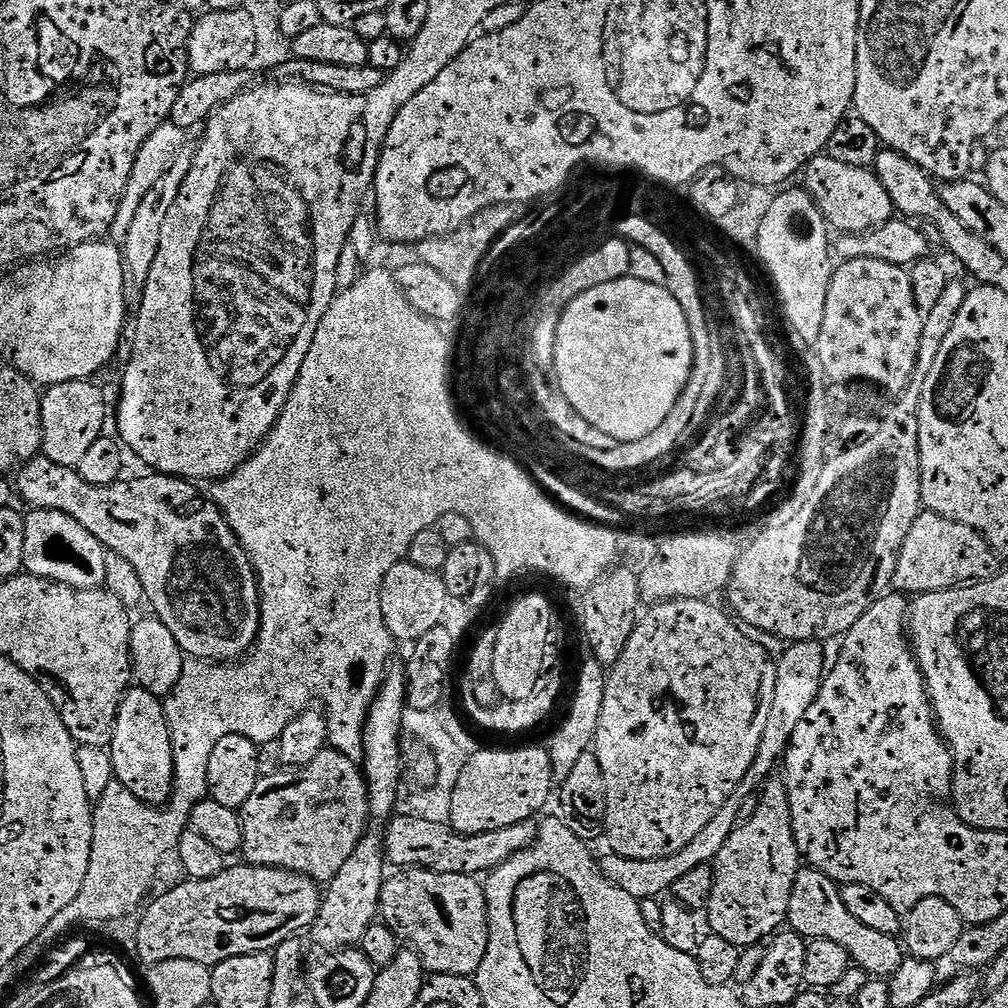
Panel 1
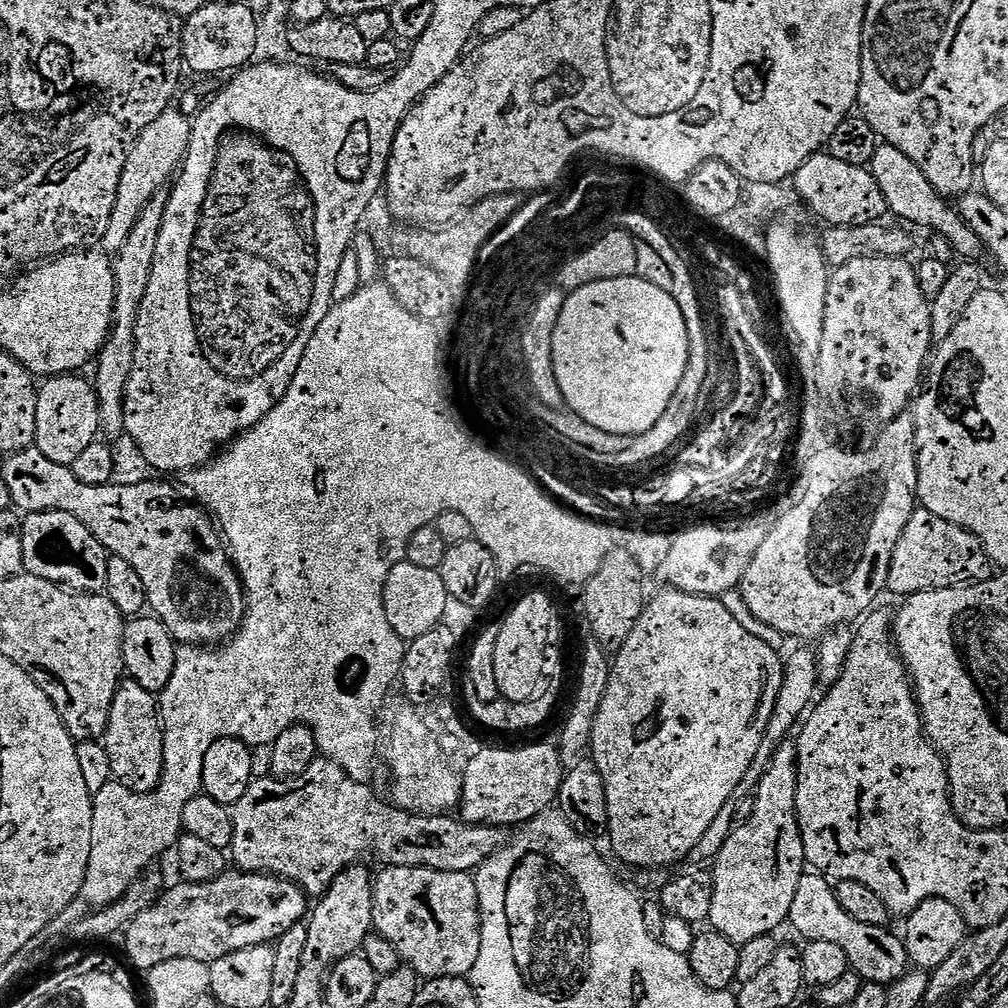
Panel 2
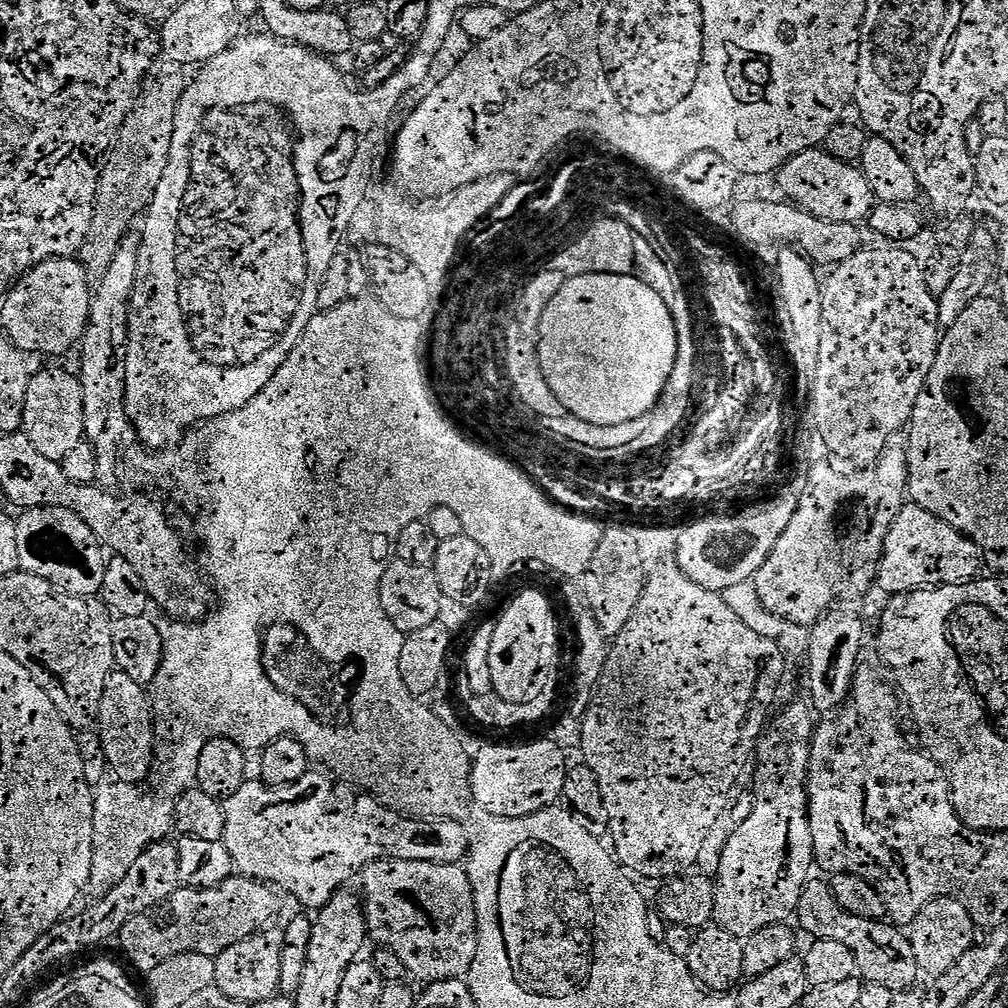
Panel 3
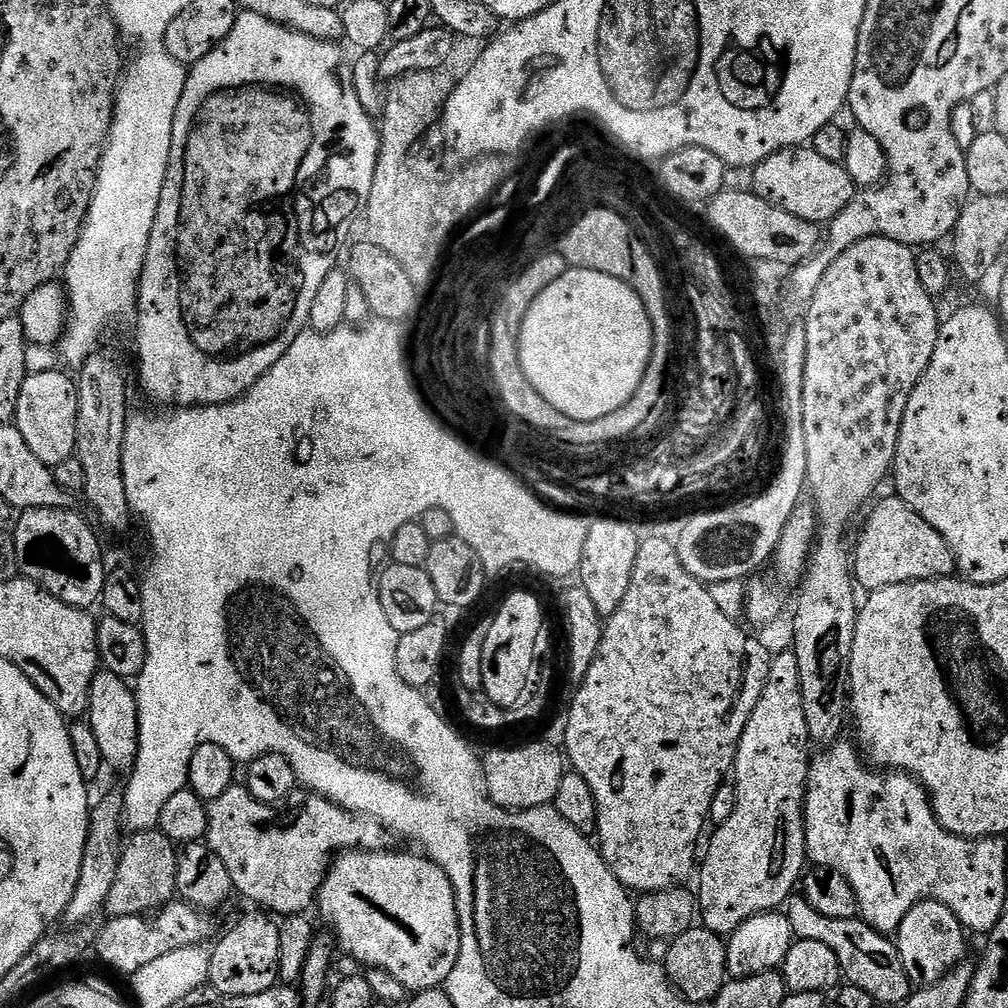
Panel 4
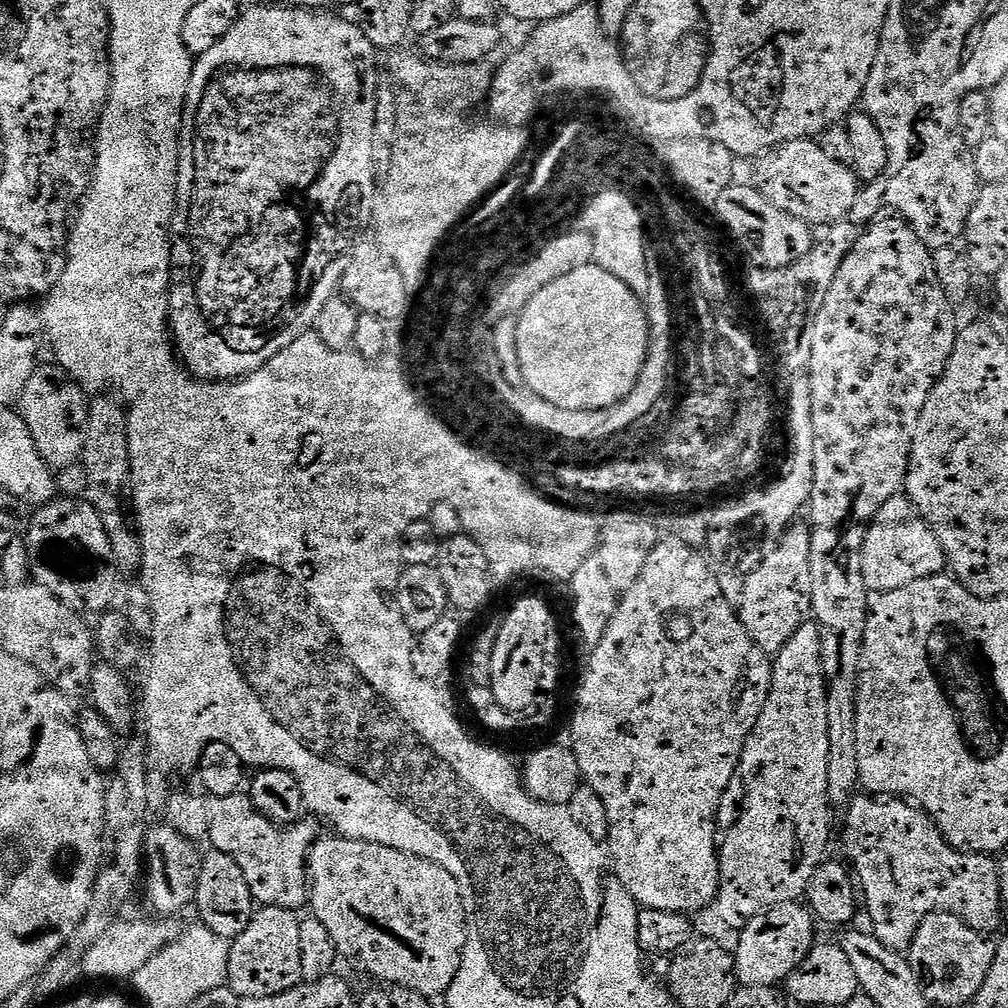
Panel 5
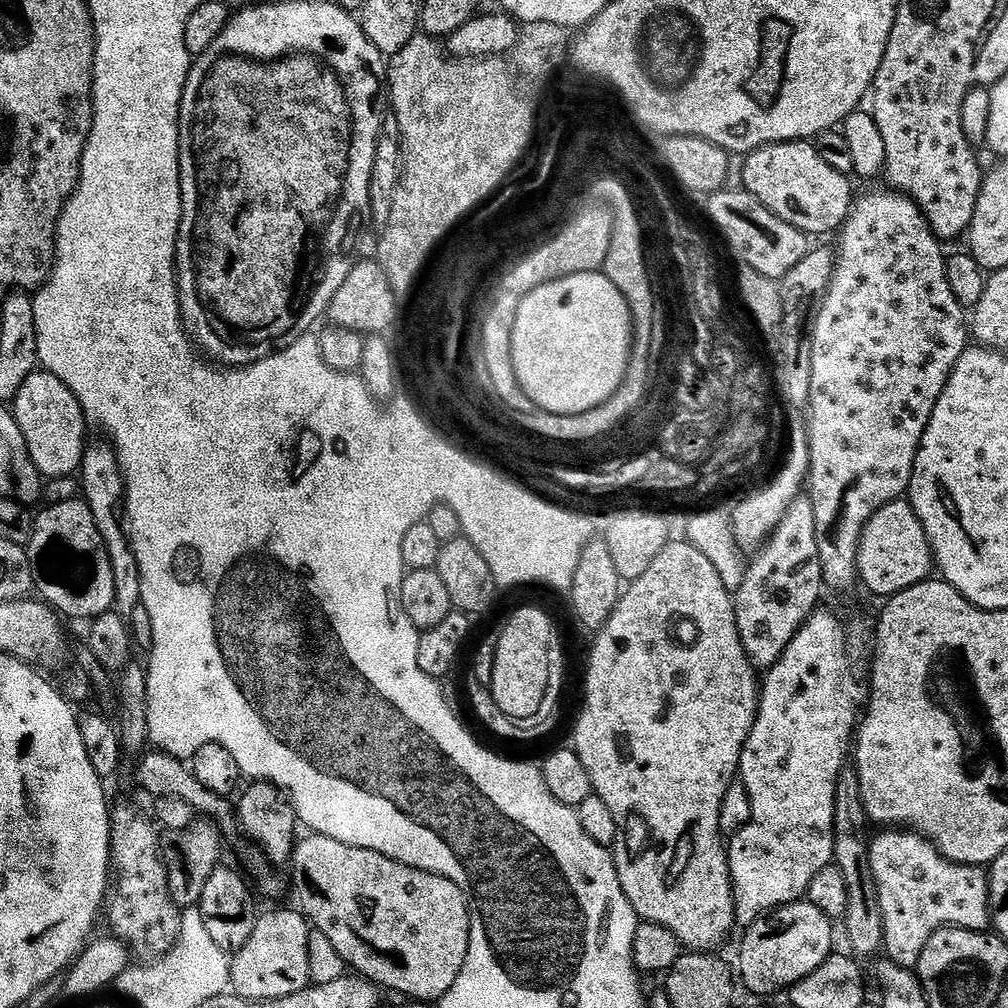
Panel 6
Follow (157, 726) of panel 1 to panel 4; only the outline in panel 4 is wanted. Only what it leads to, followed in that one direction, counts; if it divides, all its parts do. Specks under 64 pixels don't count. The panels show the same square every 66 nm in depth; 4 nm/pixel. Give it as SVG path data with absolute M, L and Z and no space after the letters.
M102 670L92 683L92 699L86 716L90 721L94 734L98 738L98 746L104 755L107 767L117 768L125 774L137 767L141 757L141 706L127 679L115 676L113 672Z

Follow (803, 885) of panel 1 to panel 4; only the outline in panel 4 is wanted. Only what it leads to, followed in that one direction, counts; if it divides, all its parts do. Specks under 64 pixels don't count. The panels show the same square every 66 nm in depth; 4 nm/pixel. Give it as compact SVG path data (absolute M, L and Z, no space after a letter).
M796 894L786 905L786 915L792 924L792 931L801 940L826 942L830 950L840 960L842 976L848 984L866 990L875 998L877 1005L903 1005L914 991L914 985L906 974L906 966L902 966L902 958L895 943L885 933L871 928L863 919L839 920L826 918L820 914L803 895Z

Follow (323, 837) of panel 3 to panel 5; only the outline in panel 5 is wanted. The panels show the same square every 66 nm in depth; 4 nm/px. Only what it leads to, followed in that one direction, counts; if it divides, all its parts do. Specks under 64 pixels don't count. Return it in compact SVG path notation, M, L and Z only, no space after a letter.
M247 795L214 796L208 800L207 839L212 840L211 847L215 851L224 852L238 862L238 870L246 877L246 886L250 886L257 905L300 910L310 900L308 851L322 836L321 825L312 820L301 818L281 826L266 819Z

